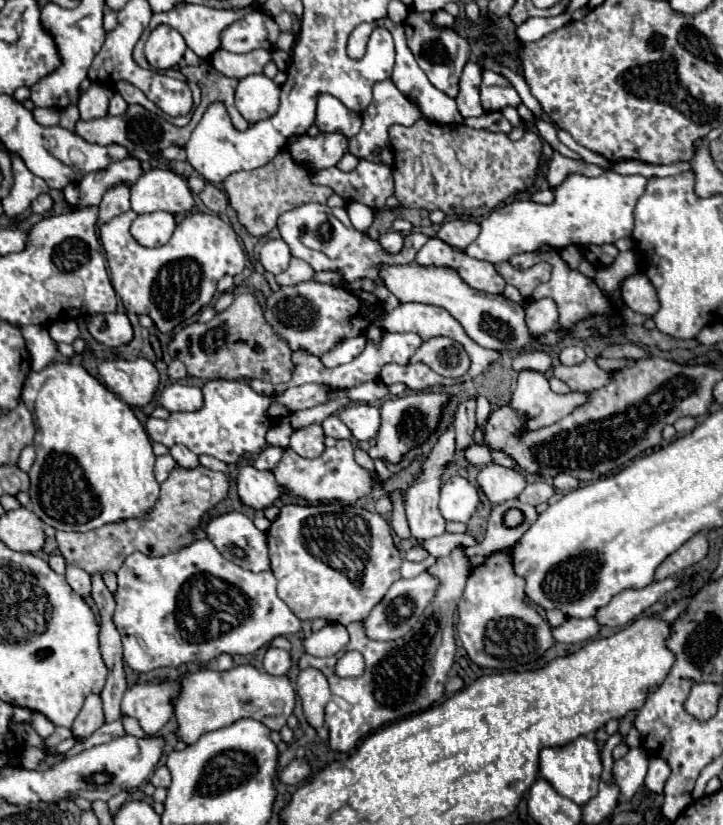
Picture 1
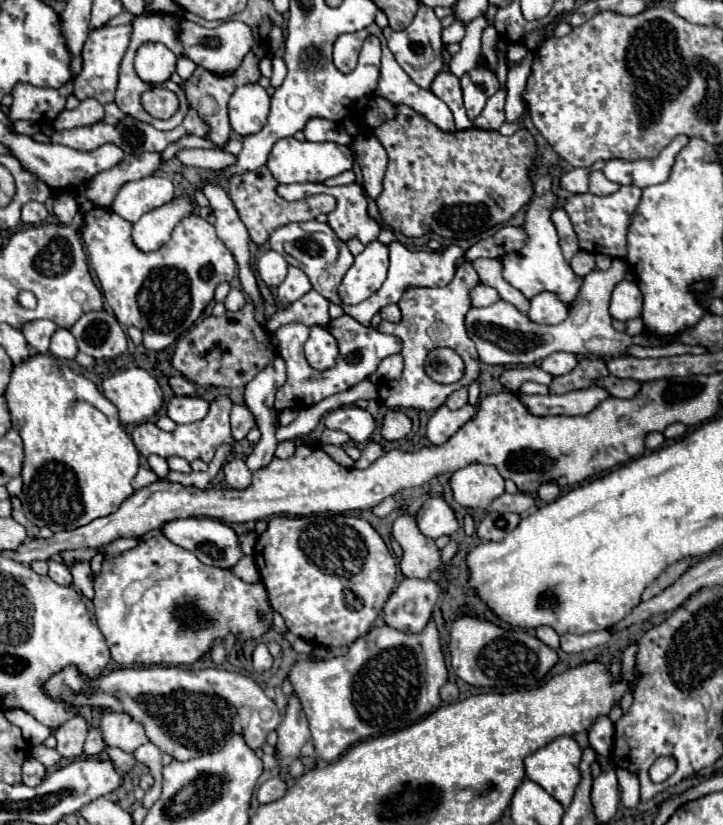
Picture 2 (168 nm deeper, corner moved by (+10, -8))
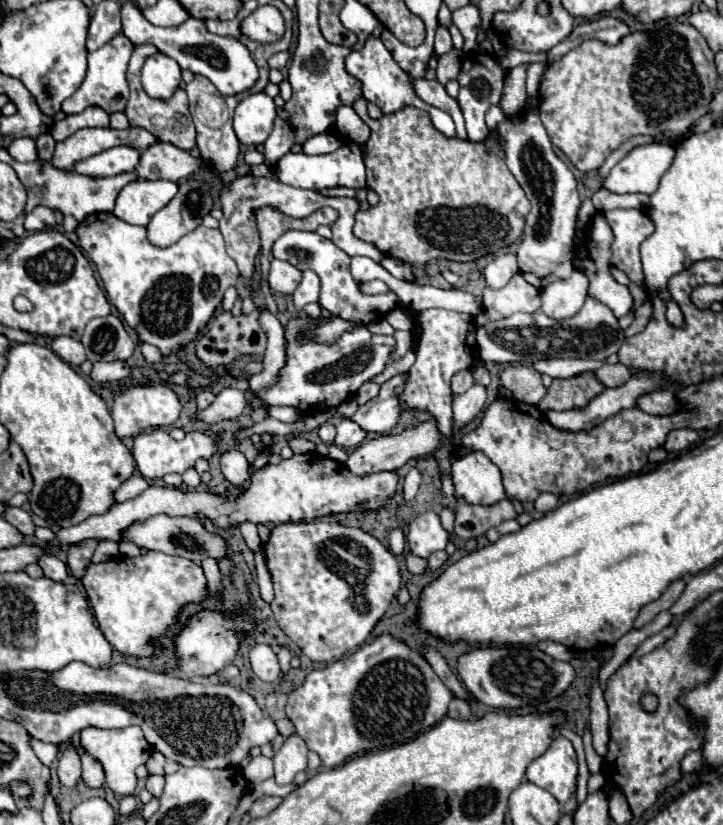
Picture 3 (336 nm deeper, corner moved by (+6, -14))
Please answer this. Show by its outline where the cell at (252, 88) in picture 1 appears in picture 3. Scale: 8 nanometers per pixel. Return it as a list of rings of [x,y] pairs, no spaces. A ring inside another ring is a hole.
[[[266,92],[250,94],[234,110],[234,132],[246,146],[262,144],[272,132],[276,106]]]

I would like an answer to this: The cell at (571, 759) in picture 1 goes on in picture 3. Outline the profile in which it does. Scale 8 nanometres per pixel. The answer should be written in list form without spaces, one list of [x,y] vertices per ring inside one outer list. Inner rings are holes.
[[[556,736],[546,754],[536,758],[526,770],[526,778],[548,790],[560,804],[566,804],[576,792],[576,774],[576,752],[572,742],[564,736]]]

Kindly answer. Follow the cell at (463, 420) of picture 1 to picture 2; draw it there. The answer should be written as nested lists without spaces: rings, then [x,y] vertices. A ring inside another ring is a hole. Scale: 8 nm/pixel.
[[[462,386],[460,390],[456,390],[456,392],[452,392],[452,394],[448,396],[446,406],[448,406],[448,408],[452,408],[452,410],[456,410],[456,408],[464,406],[466,402],[468,402],[468,388],[466,388],[466,386]]]

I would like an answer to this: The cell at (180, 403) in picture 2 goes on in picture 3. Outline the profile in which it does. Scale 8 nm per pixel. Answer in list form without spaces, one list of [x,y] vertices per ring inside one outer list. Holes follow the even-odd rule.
[[[224,388],[216,400],[204,408],[204,410],[198,410],[194,414],[196,420],[202,420],[206,424],[216,424],[216,422],[222,422],[222,420],[234,420],[242,414],[246,406],[246,396],[244,392],[236,390],[236,388]]]

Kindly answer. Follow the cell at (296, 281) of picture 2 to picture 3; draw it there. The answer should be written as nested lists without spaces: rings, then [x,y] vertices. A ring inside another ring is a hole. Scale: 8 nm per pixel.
[[[310,270],[302,272],[302,282],[298,284],[298,288],[292,294],[294,306],[296,308],[304,308],[306,304],[316,302],[318,294],[320,294],[320,280],[318,280],[318,276],[314,272],[310,272]]]

